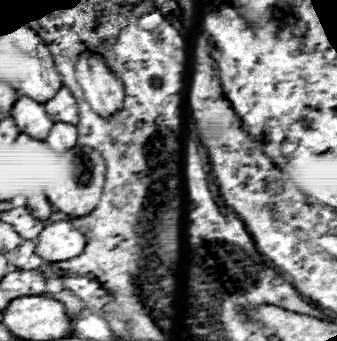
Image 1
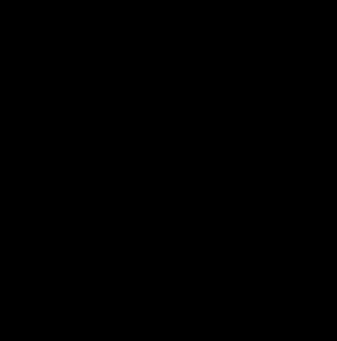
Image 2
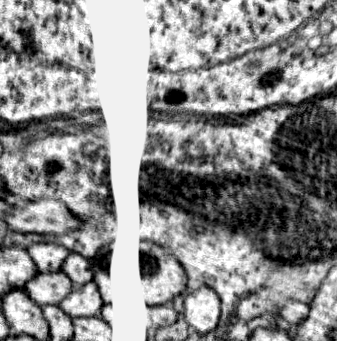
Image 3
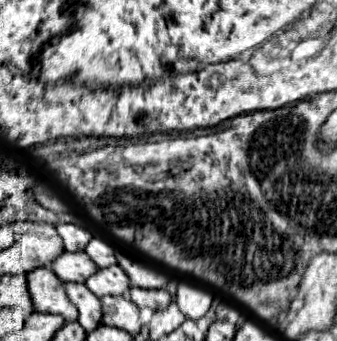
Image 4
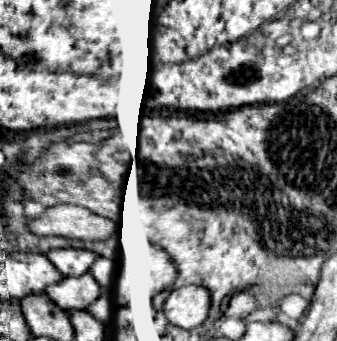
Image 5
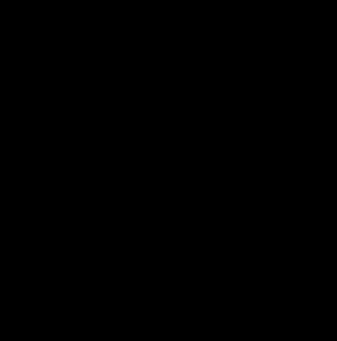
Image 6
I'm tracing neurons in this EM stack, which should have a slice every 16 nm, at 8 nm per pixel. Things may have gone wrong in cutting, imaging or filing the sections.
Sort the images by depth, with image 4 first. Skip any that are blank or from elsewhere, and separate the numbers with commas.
4, 1, 3, 5

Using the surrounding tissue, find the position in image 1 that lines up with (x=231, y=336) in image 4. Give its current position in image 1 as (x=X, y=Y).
(x=33, y=292)

